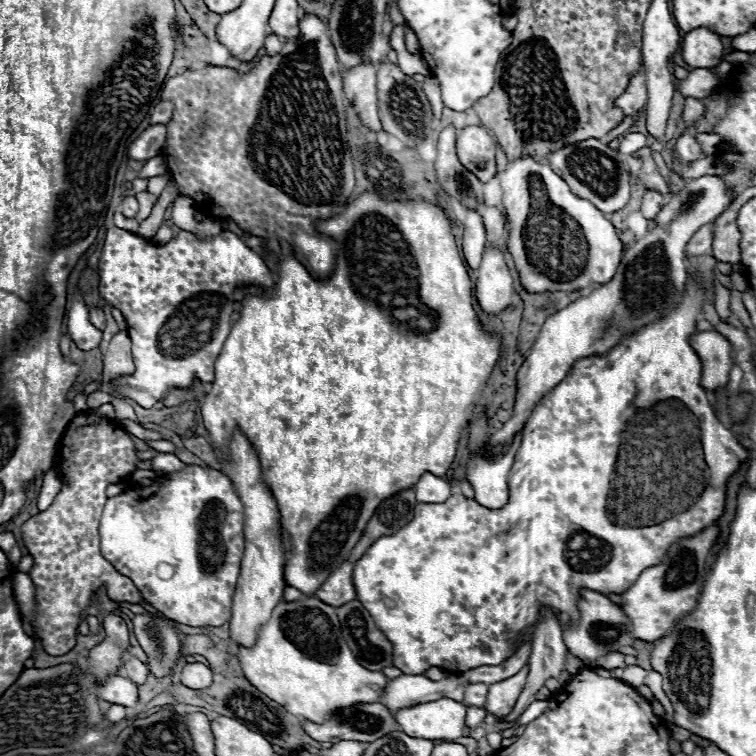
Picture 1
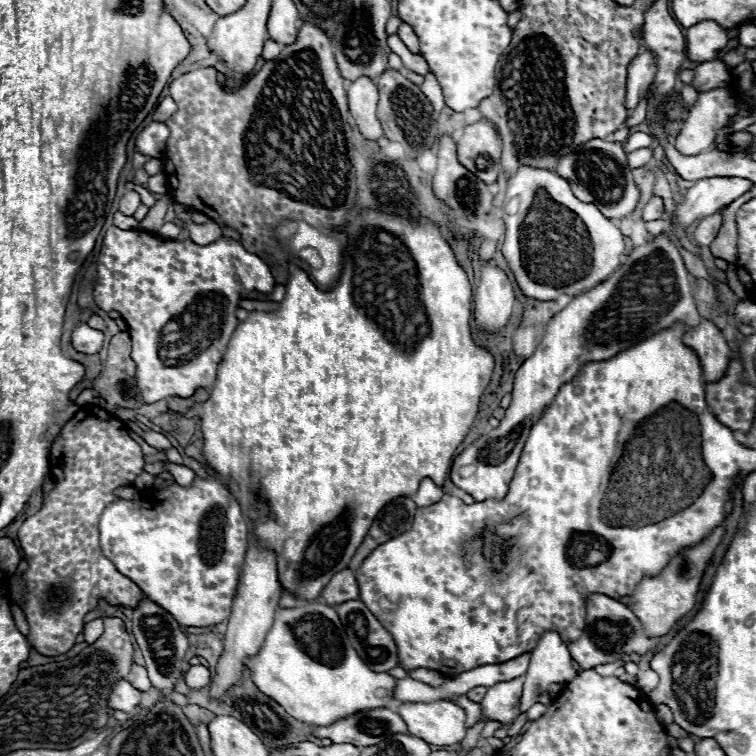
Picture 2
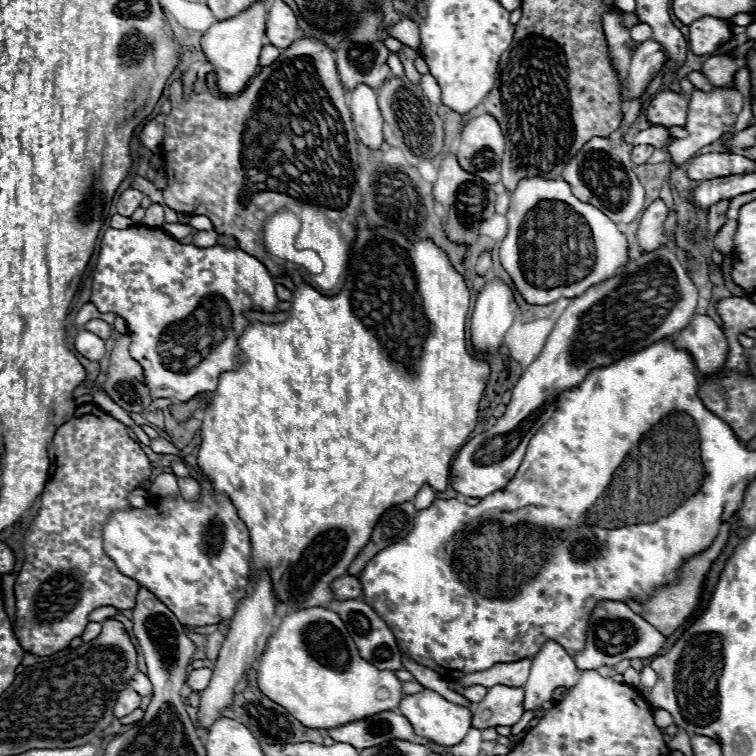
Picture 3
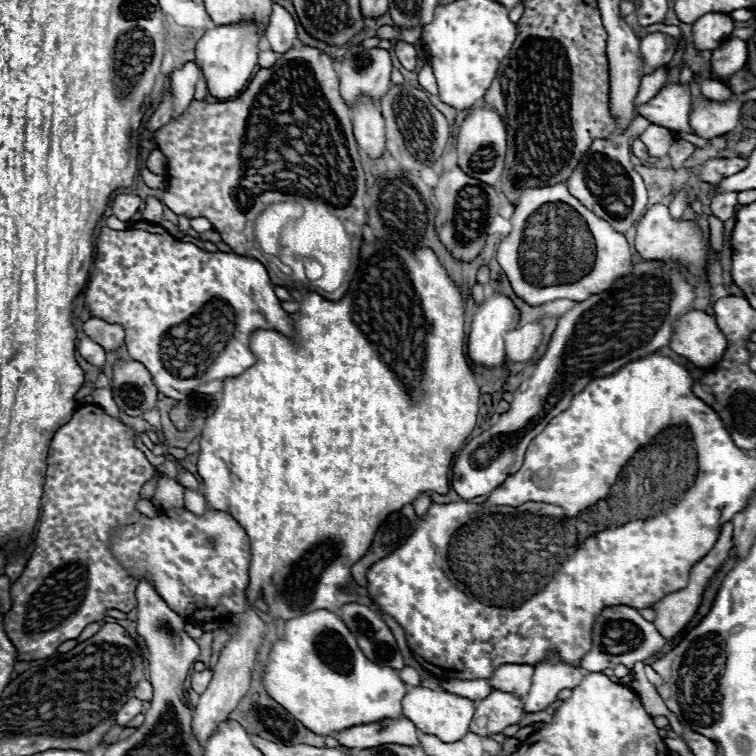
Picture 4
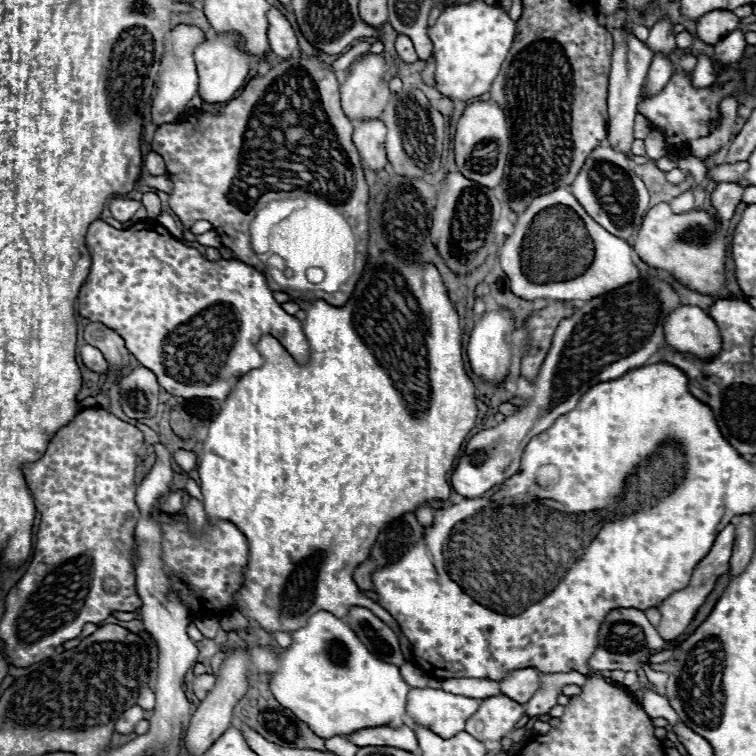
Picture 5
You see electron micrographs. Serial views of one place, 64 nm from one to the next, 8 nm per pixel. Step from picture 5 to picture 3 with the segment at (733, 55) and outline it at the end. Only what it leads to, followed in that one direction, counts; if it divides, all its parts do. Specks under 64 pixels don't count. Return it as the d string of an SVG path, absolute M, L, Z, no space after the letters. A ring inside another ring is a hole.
M714 54L704 62L704 76L714 86L726 86L732 84L734 74L746 64L744 56L732 56L732 54Z

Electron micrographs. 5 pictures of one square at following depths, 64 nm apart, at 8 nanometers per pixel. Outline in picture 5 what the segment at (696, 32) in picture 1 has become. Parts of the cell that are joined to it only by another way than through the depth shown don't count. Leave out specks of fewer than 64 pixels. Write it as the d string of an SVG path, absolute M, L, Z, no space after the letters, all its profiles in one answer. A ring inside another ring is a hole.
M712 10L698 20L696 32L702 42L716 44L724 36L734 32L738 28L738 22L740 22L740 18L734 16L734 12L730 12L730 10Z

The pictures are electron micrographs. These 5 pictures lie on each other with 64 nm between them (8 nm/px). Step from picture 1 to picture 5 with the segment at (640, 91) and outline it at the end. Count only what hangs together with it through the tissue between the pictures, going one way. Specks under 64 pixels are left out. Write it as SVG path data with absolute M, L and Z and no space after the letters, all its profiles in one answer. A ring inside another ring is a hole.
M660 18L652 28L650 28L650 38L646 46L650 46L656 52L668 52L672 54L676 50L676 36L672 34L674 24L668 18Z

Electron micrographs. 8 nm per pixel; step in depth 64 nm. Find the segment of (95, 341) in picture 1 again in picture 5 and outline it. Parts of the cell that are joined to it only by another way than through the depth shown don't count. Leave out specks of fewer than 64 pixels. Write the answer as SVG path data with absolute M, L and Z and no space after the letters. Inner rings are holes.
M84 344L82 350L80 350L80 356L82 356L82 362L86 364L86 368L90 368L92 372L98 372L98 374L106 372L108 364L106 364L106 360L104 360L104 356L98 348Z

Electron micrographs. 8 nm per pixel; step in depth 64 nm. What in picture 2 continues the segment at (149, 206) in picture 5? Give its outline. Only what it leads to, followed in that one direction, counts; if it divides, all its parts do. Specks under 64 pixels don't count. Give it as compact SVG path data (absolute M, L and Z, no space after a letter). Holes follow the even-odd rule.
M156 202L150 212L146 214L146 218L138 224L140 230L146 230L146 232L158 232L158 228L164 224L164 214L166 214L166 202Z

